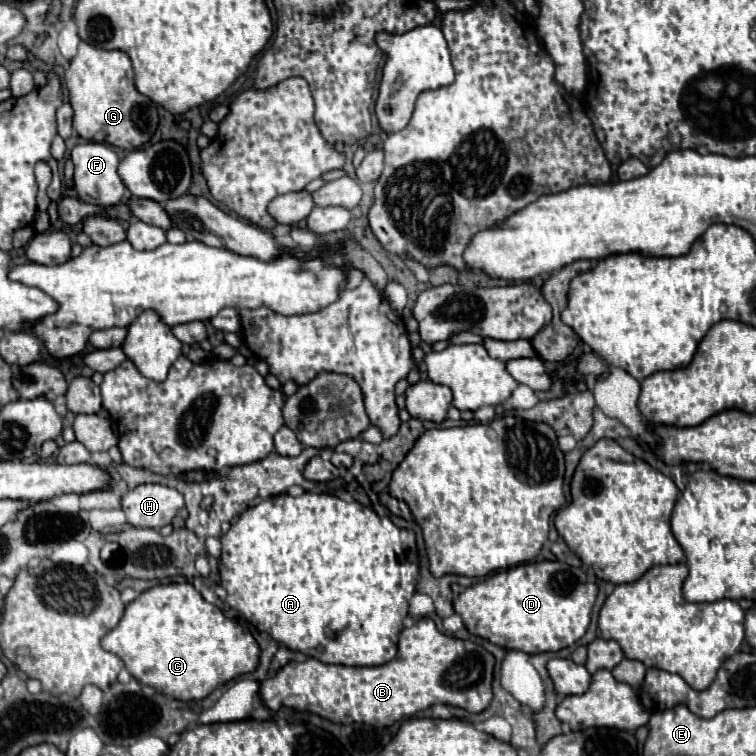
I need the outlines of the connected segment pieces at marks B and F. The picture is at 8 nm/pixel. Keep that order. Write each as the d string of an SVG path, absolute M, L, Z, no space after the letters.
M428 617L418 619L412 627L400 633L398 641L398 655L378 667L344 667L344 665L328 665L314 657L308 657L302 663L290 661L282 667L272 679L260 683L260 697L266 707L272 711L284 707L292 707L298 711L310 711L320 717L326 717L334 723L366 723L372 727L390 727L402 717L410 717L418 711L428 709L436 703L448 703L462 707L470 713L484 711L492 701L492 679L494 679L494 665L496 659L484 647L462 641L438 631L436 623Z
M92 141L76 145L72 149L72 161L76 167L74 169L74 187L78 191L78 197L84 203L92 203L92 205L100 205L100 207L120 203L122 195L126 193L126 185L122 183L122 179L118 175L120 157L113 146Z

